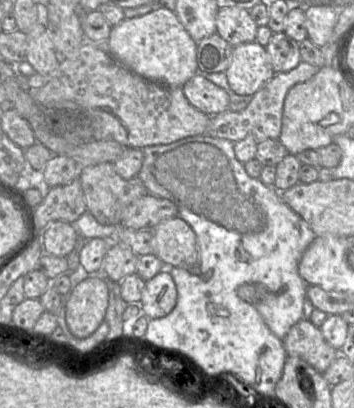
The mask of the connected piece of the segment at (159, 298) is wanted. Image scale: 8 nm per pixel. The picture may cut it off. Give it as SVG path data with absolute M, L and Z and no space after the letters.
M164 268L164 270L146 282L141 307L147 317L158 319L170 314L176 303L177 288L175 282L168 268Z

